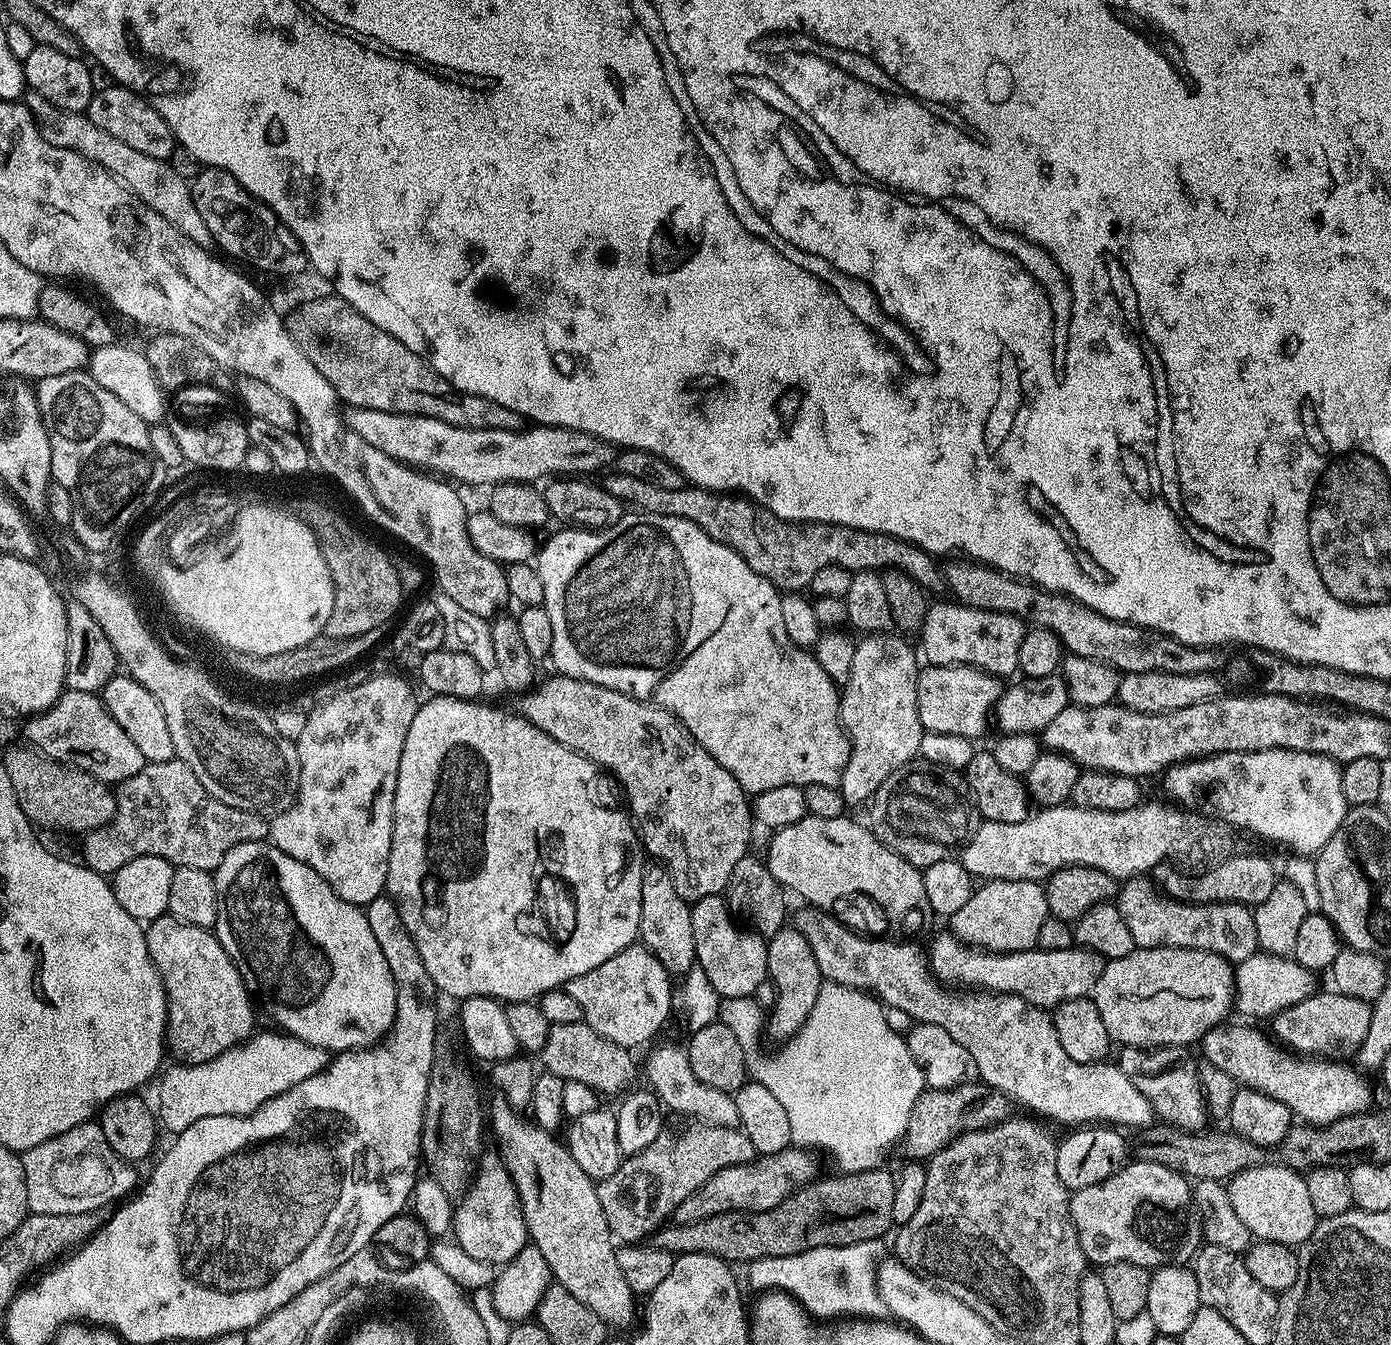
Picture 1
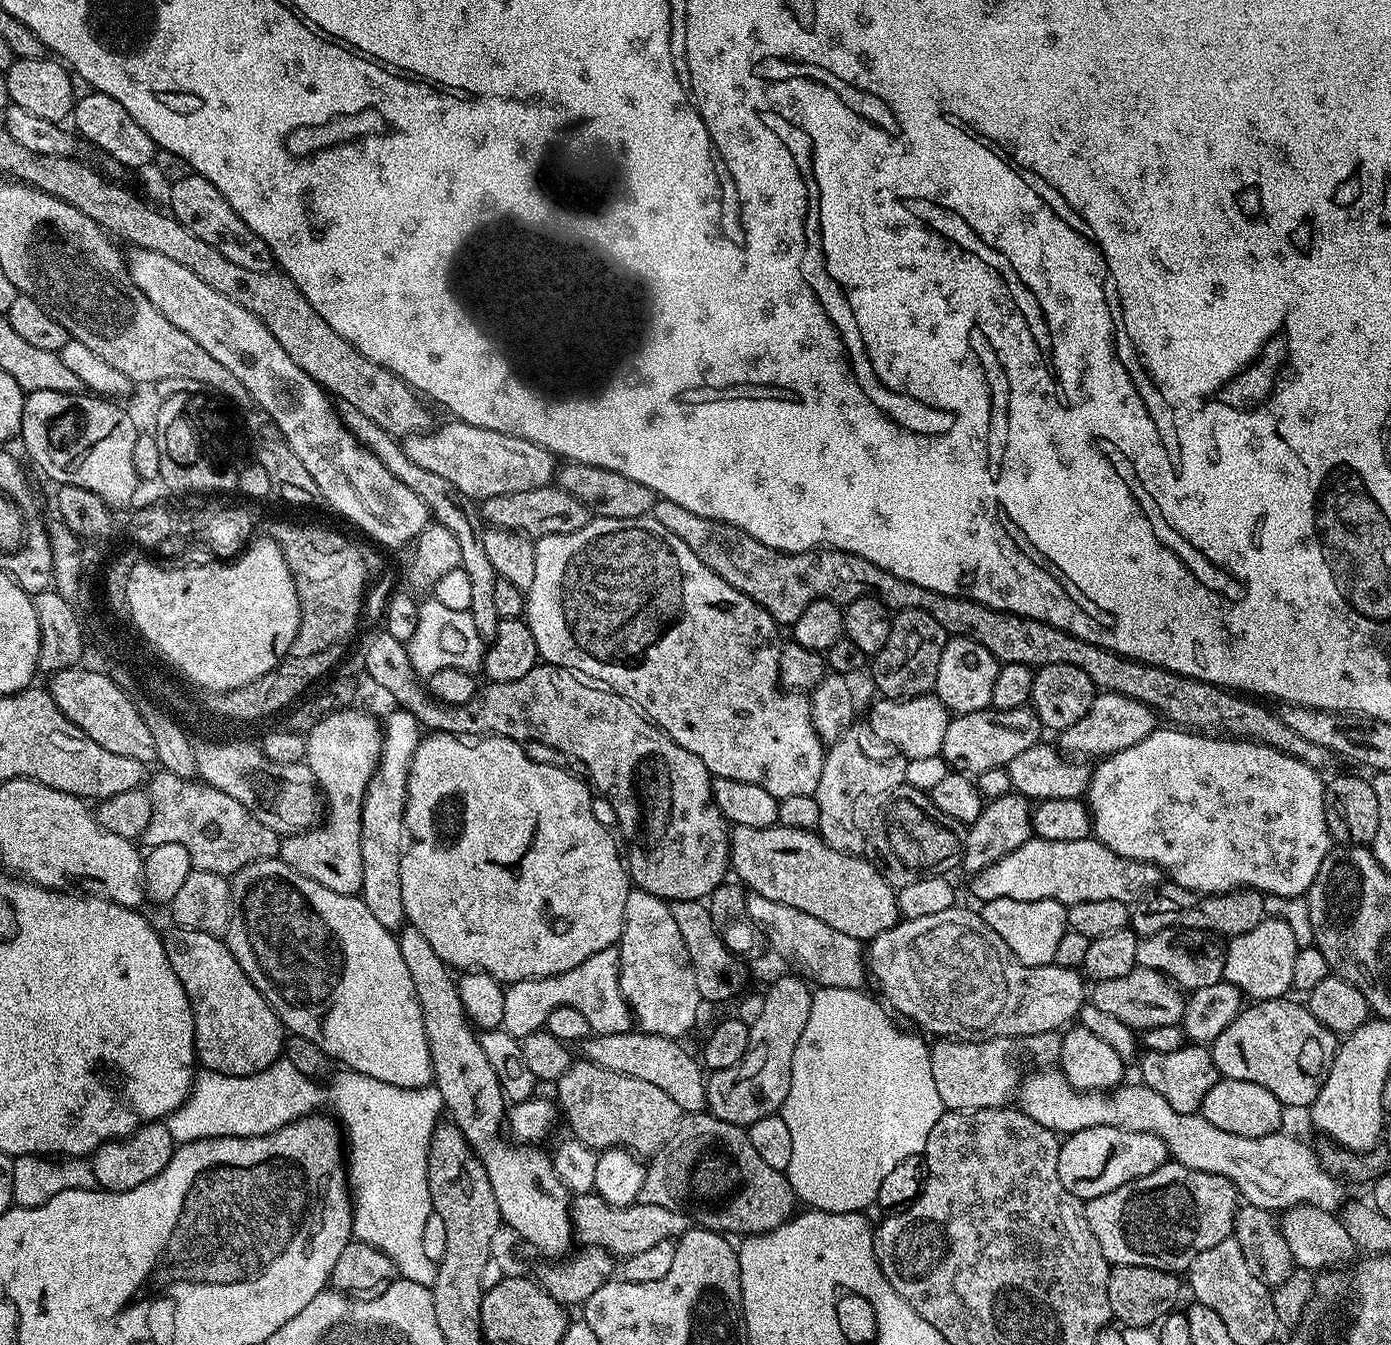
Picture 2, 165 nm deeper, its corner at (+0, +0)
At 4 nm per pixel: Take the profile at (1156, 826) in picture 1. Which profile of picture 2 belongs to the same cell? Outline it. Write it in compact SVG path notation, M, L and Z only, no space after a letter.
M1089 838L1087 840L1027 840L1018 850L1006 854L981 872L971 877L972 892L980 902L994 898L1018 898L1019 900L1056 900L1065 906L1078 902L1122 902L1129 906L1139 902L1141 898L1162 882L1162 873L1154 864L1144 864L1141 860L1127 860L1114 850L1107 848L1102 841Z

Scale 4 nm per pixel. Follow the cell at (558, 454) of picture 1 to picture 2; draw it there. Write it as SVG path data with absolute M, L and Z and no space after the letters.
M451 422L433 427L427 432L415 432L412 436L403 437L404 453L410 462L431 470L433 474L439 474L446 478L450 486L460 491L460 495L471 498L476 502L483 502L494 498L498 494L510 494L522 490L534 490L535 488L546 488L553 483L557 475L558 460L550 450L530 442L526 438L518 438L510 434L502 434L498 430L486 430L478 426L470 426L459 422Z

